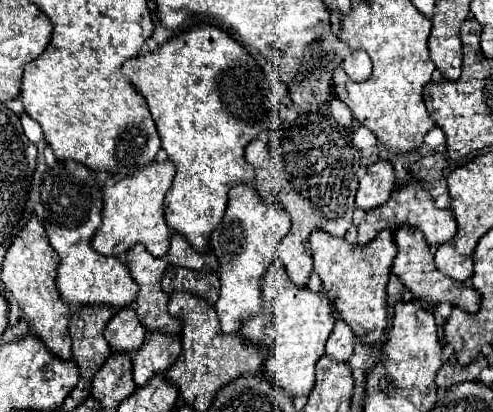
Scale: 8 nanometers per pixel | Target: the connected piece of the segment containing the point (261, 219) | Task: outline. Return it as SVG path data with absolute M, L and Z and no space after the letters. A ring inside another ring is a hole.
M239 184L229 192L229 204L223 220L209 236L213 254L219 260L219 300L215 312L225 334L233 334L241 328L245 320L255 316L261 310L261 290L259 280L267 266L277 256L277 246L289 230L289 216L283 204L265 202L249 184Z

